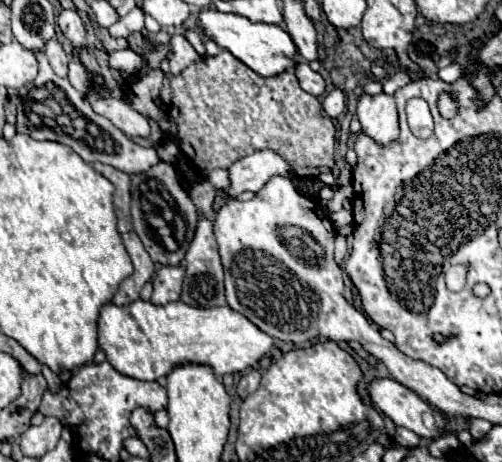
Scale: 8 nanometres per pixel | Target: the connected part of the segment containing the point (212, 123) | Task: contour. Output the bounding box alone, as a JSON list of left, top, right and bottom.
[168,30,336,176]

